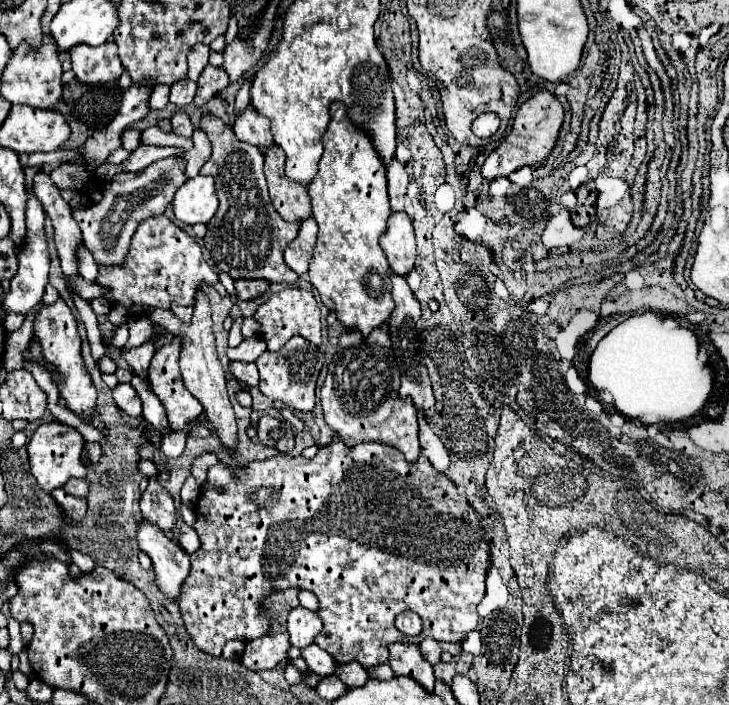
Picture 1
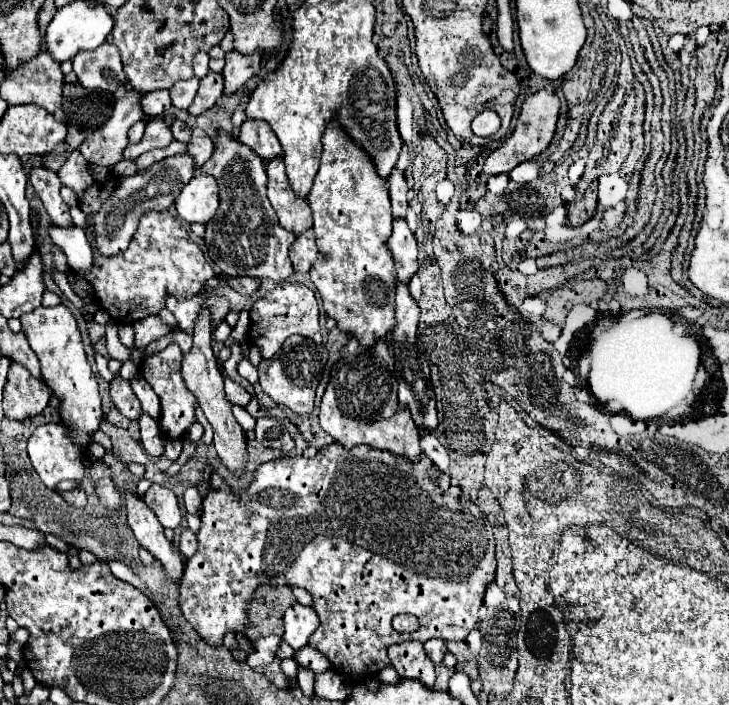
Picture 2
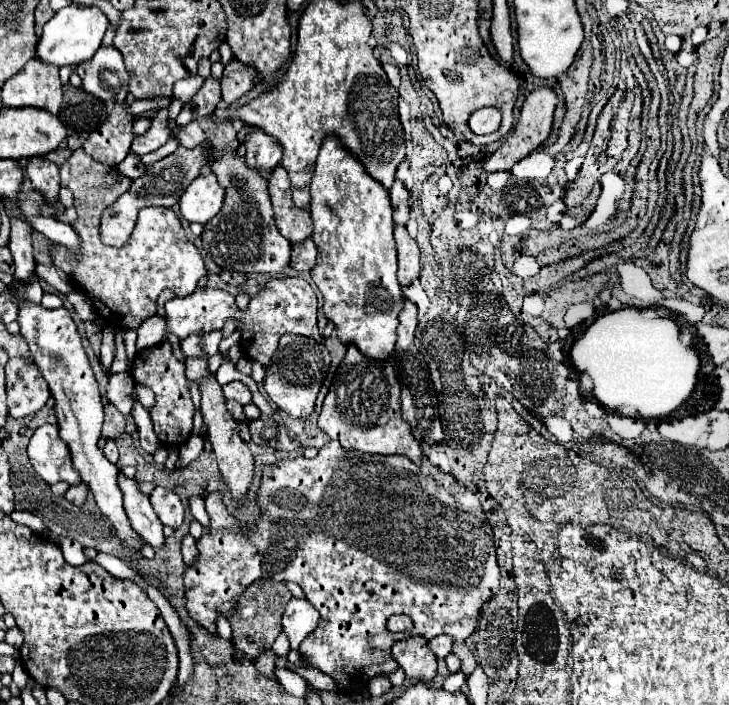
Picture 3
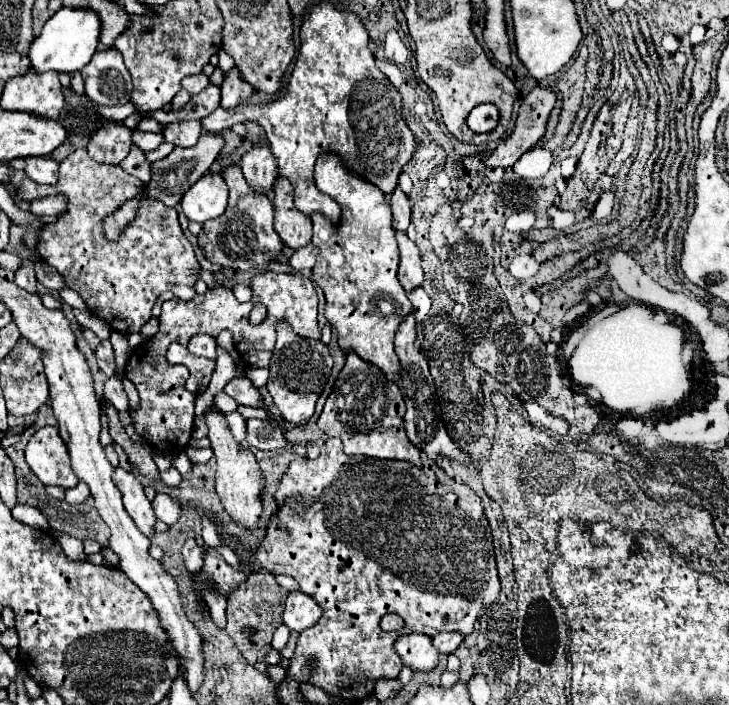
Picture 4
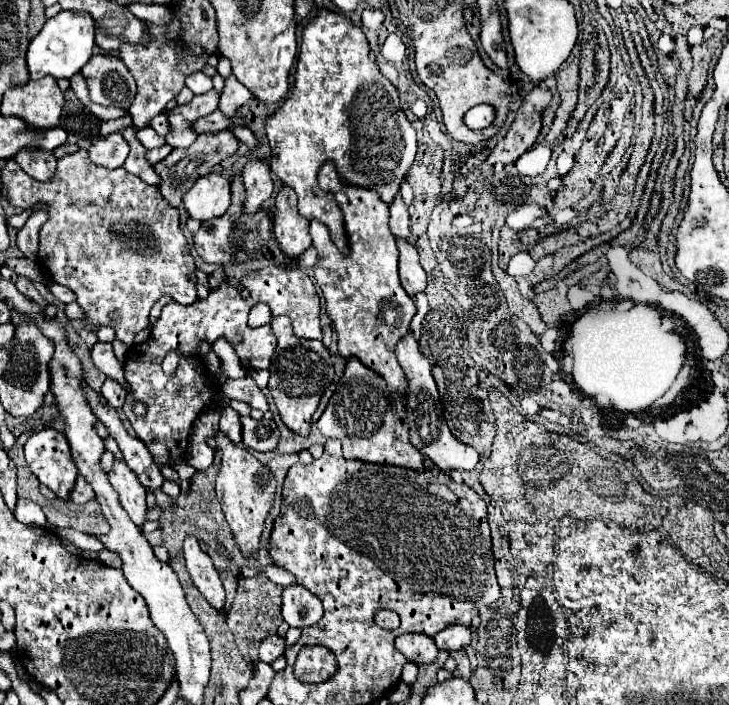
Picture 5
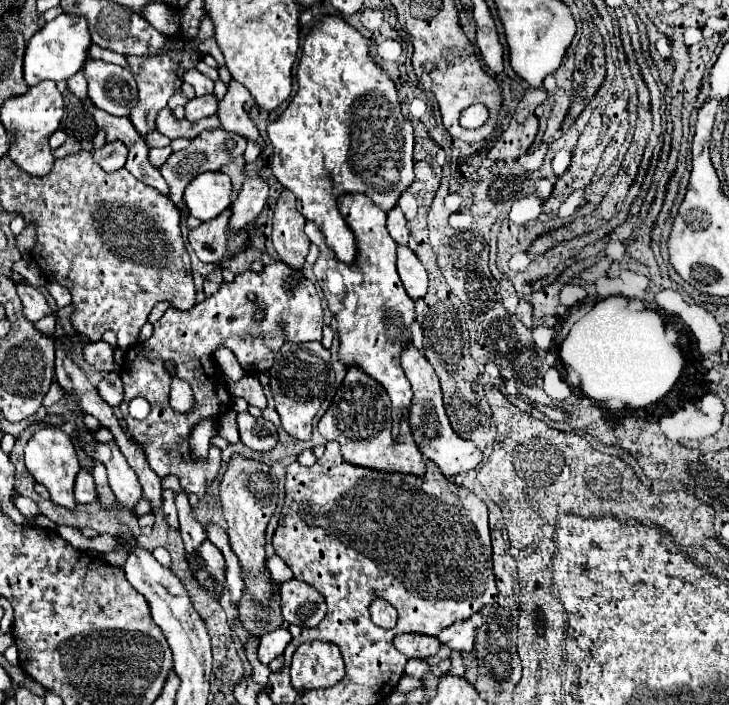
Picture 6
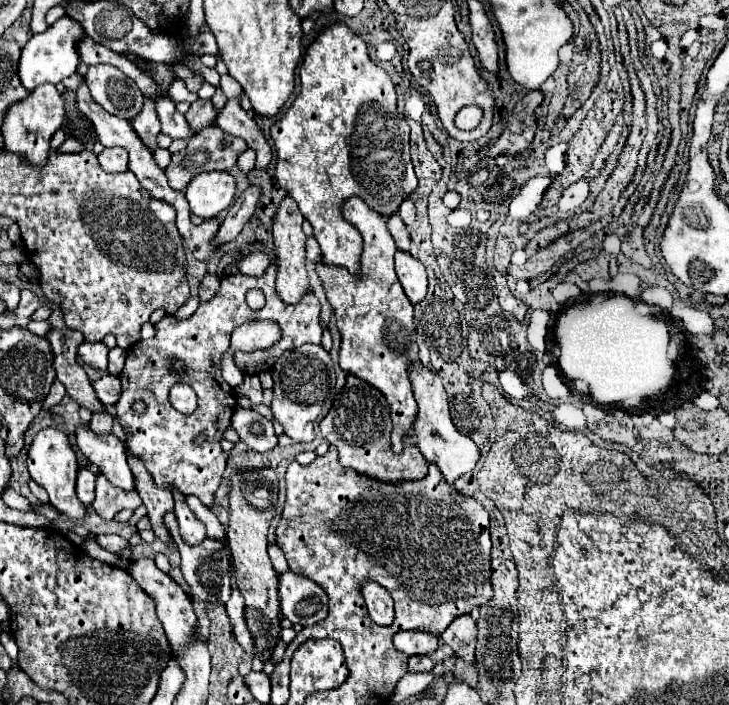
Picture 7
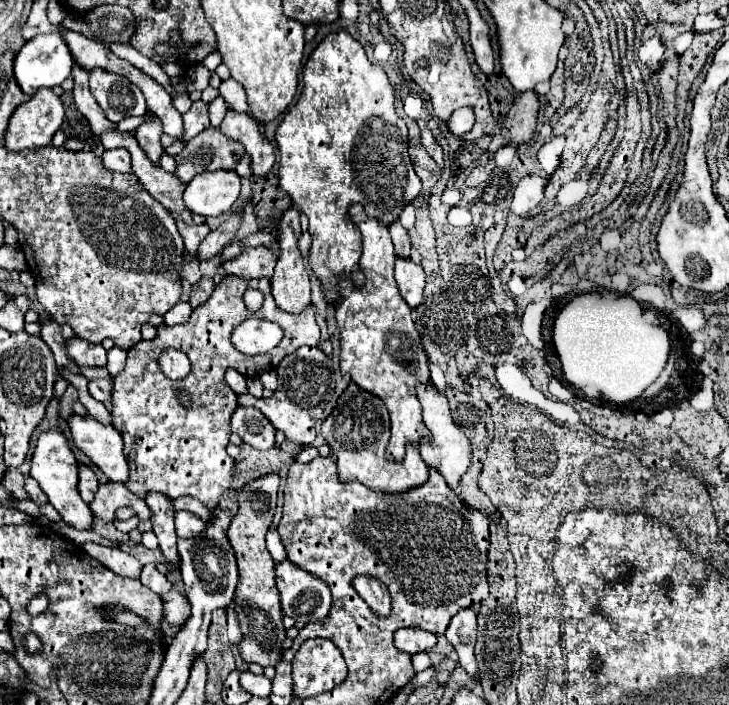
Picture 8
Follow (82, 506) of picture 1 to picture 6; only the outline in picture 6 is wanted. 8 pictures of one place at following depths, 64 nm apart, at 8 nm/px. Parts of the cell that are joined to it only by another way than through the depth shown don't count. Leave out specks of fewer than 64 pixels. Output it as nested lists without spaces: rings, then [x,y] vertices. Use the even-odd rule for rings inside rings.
[[[80,470],[76,476],[76,490],[74,490],[76,502],[78,504],[90,504],[96,500],[96,492],[94,492],[94,478],[88,470]]]

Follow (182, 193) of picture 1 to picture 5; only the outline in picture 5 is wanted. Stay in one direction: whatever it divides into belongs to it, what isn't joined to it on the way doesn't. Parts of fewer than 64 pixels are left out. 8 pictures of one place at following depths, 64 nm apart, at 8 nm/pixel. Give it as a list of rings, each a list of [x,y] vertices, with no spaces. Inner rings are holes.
[[[210,172],[194,182],[184,194],[184,208],[200,222],[222,216],[230,206],[230,180],[220,172]]]

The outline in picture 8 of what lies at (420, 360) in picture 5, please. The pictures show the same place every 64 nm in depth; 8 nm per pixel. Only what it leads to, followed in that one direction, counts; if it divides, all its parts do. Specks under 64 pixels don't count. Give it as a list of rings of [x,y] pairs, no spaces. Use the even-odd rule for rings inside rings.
[[[432,384],[430,386],[422,386],[418,388],[418,398],[420,398],[420,404],[422,404],[422,410],[424,410],[424,424],[432,430],[432,442],[430,444],[420,444],[420,454],[424,458],[424,462],[430,466],[430,468],[436,468],[444,480],[448,482],[448,486],[452,490],[456,490],[458,482],[460,482],[460,476],[468,470],[470,466],[470,442],[468,438],[464,436],[464,432],[454,424],[452,416],[450,416],[450,408],[448,408],[448,400],[442,392],[438,392]]]

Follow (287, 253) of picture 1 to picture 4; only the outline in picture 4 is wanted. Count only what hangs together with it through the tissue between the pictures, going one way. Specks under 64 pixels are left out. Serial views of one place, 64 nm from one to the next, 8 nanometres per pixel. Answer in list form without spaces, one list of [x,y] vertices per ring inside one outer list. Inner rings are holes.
[[[308,244],[306,248],[300,248],[290,256],[290,264],[294,270],[310,270],[316,262],[316,256],[318,256],[318,250],[312,244]]]

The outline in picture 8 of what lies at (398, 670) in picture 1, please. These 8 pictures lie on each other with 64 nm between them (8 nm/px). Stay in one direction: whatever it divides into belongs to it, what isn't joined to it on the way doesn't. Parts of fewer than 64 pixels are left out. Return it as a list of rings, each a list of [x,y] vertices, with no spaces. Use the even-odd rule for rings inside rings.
[[[400,628],[394,632],[394,646],[408,654],[428,652],[436,646],[436,636],[422,628]]]

